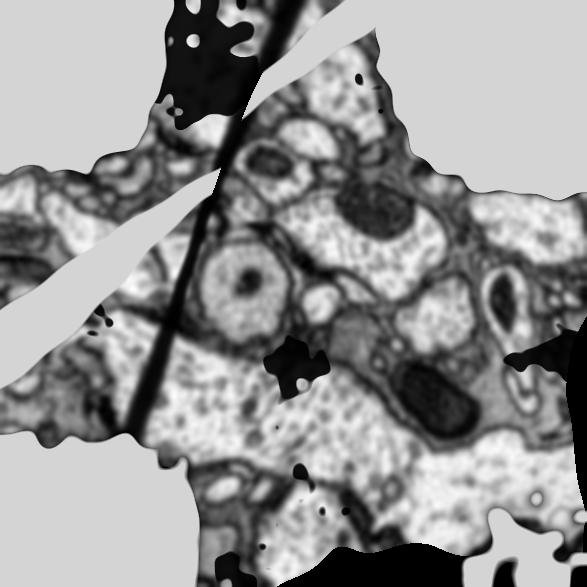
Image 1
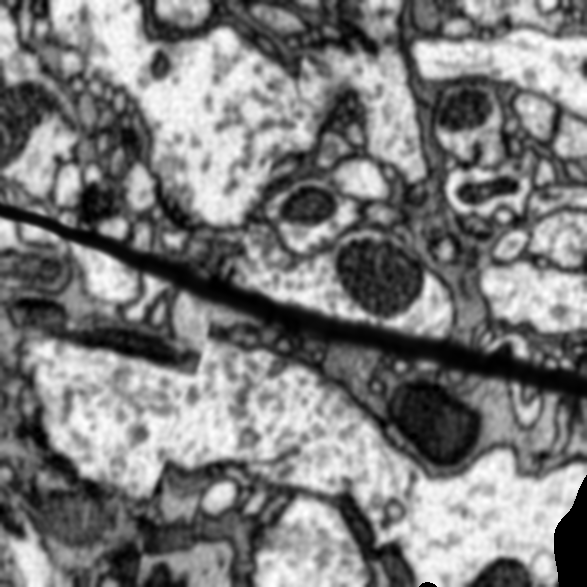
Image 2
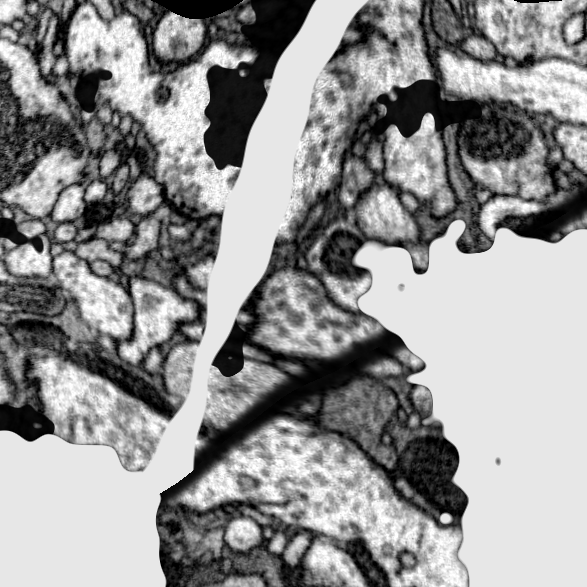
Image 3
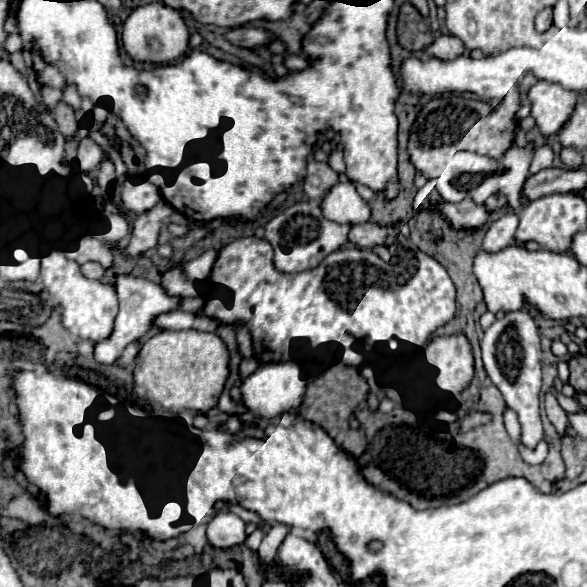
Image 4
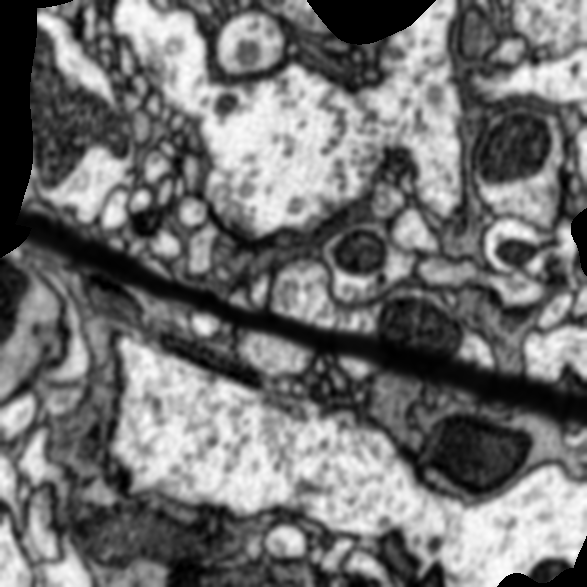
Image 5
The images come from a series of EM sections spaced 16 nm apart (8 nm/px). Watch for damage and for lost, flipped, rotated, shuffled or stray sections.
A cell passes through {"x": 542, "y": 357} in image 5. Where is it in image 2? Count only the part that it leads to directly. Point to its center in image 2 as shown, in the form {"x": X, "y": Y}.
{"x": 556, "y": 302}

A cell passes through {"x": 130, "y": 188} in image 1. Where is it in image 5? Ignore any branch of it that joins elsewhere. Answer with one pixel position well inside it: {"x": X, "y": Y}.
{"x": 200, "y": 247}

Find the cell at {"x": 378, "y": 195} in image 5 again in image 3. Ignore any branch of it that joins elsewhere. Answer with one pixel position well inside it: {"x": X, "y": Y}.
{"x": 355, "y": 180}

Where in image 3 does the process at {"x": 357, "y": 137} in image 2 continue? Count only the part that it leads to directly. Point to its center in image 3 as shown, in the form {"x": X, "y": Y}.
{"x": 374, "y": 157}

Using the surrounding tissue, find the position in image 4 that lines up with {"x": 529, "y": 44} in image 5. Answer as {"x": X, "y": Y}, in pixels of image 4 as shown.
{"x": 464, "y": 45}

